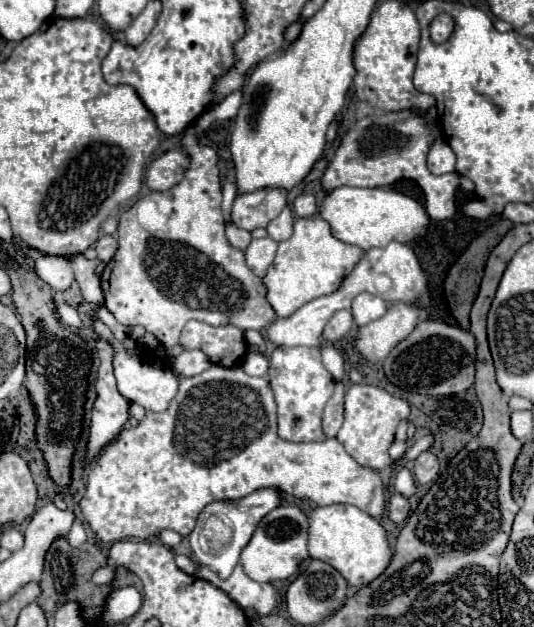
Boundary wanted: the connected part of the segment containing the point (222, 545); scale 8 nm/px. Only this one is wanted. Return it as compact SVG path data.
M257 490L253 494L249 494L243 500L219 500L219 502L211 502L209 506L205 506L205 510L201 512L195 530L189 534L191 540L191 550L193 550L193 558L207 566L209 570L213 570L219 578L229 578L233 568L239 562L241 550L249 544L249 538L253 536L255 528L259 526L261 518L265 514L269 514L273 508L277 508L281 504L281 494L279 490Z

